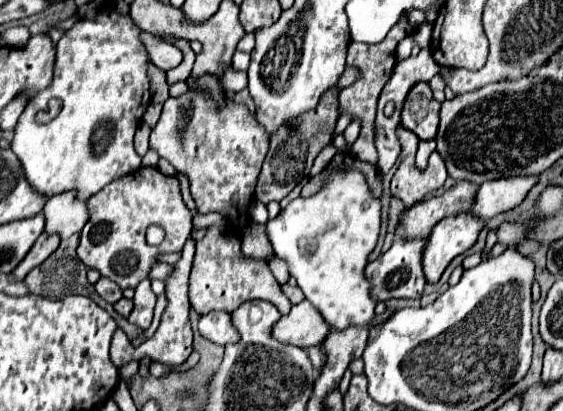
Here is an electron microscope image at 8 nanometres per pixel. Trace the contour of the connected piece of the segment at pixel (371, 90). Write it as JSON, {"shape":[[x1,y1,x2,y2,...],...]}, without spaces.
{"shape":[[403,16,403,20,399,20,399,24,395,24,395,28,391,28,391,32,385,36,383,42,379,44,355,44,351,42,349,44,349,52,347,52,347,64,349,66,357,66,361,70,361,78,343,88,337,96,339,100,339,114,349,114,351,120,359,120,361,122,361,132,359,132,359,138,355,140,355,144,351,146,351,152,359,158,359,160,365,160,365,162,371,162,375,164,377,162,377,150,375,150,375,144,373,144,373,122,375,122,375,110,377,110,377,98,383,90,383,86,389,82,389,76,393,74,395,70,395,64,397,64,397,54,395,54,395,48,397,48,397,42,401,38,405,38,407,34,411,32,411,24,407,20,407,16]]}

